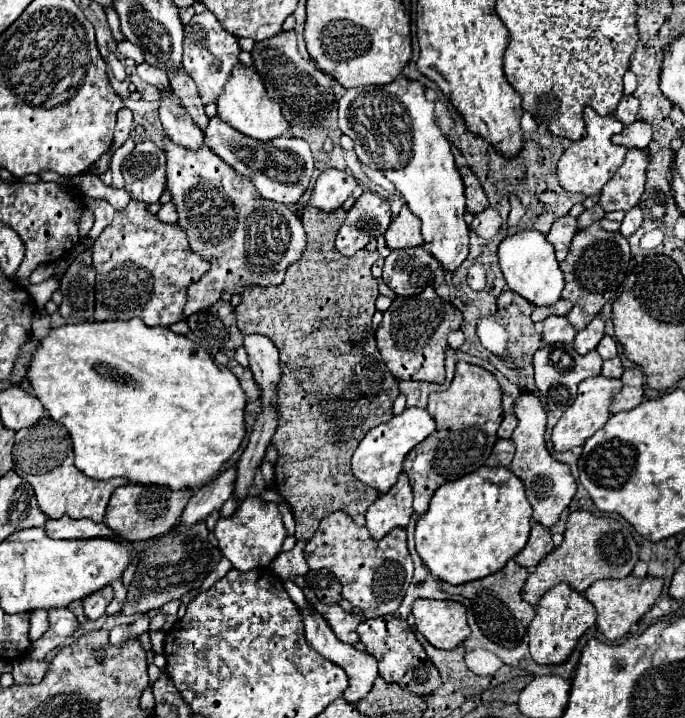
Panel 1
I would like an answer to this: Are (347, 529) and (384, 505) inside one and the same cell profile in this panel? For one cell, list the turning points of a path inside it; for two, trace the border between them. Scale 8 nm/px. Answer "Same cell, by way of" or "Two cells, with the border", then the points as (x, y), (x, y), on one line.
Two cells, with the border (365, 526), (375, 540), (382, 539), (382, 537), (385, 537), (396, 527), (405, 528)

